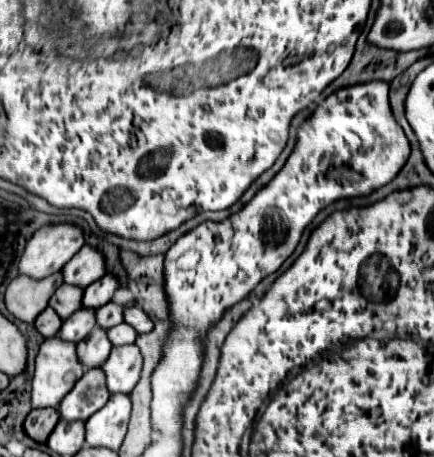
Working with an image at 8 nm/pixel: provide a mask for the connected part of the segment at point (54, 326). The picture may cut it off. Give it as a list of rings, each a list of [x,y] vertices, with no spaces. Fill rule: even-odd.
[[[48,306],[38,318],[36,318],[36,328],[40,330],[40,334],[44,336],[44,338],[50,338],[50,336],[56,336],[58,334],[58,330],[60,330],[60,326],[62,326],[62,320],[58,318],[58,314]]]

